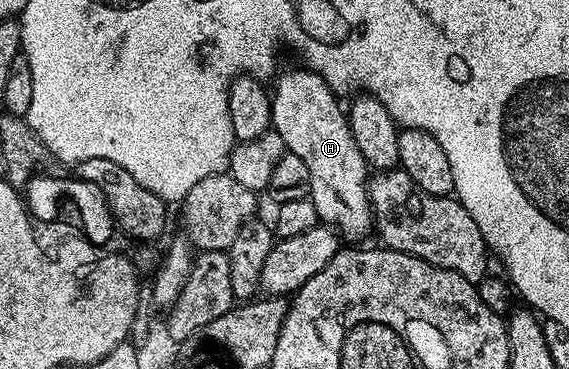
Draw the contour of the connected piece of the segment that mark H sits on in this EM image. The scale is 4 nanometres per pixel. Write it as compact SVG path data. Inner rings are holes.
M287 70L275 82L275 90L271 94L271 124L285 140L288 151L293 156L301 156L301 160L309 168L310 200L313 208L317 208L320 223L330 226L344 239L363 238L373 230L371 212L371 191L369 189L369 167L365 156L361 156L361 148L357 148L357 140L353 140L353 132L346 109L339 107L340 99L321 75L313 71Z

